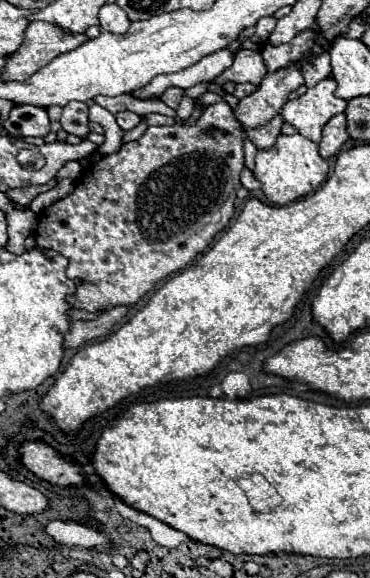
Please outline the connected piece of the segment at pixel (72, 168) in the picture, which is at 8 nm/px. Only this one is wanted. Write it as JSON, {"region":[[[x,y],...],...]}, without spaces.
{"region":[[[69,162],[59,170],[57,180],[61,180],[61,178],[73,178],[75,180],[75,178],[81,176],[81,172],[83,172],[83,166],[79,162]]]}

